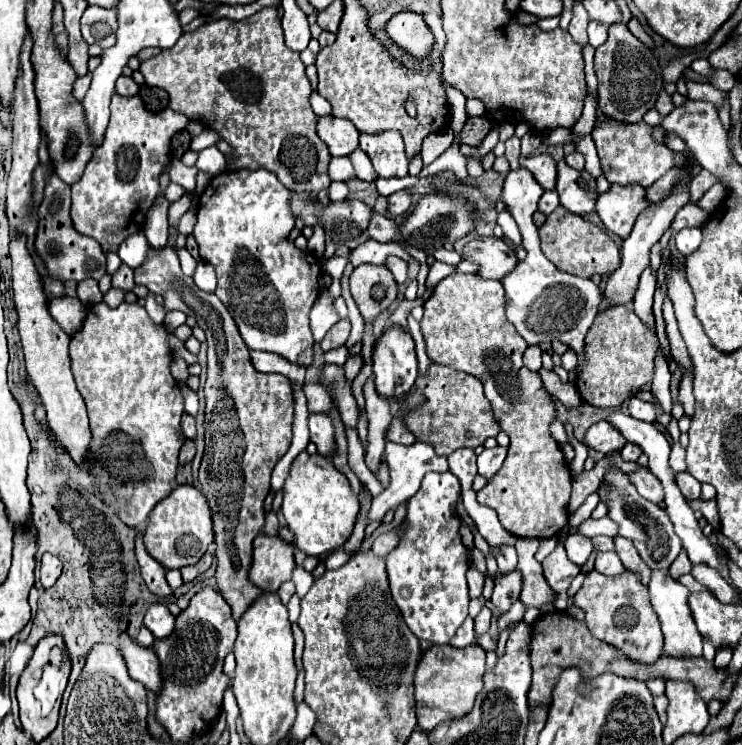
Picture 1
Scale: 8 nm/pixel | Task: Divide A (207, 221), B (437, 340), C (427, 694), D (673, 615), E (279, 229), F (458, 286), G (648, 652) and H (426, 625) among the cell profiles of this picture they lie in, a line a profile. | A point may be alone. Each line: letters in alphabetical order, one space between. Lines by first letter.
A E
B F
C
D
G
H

